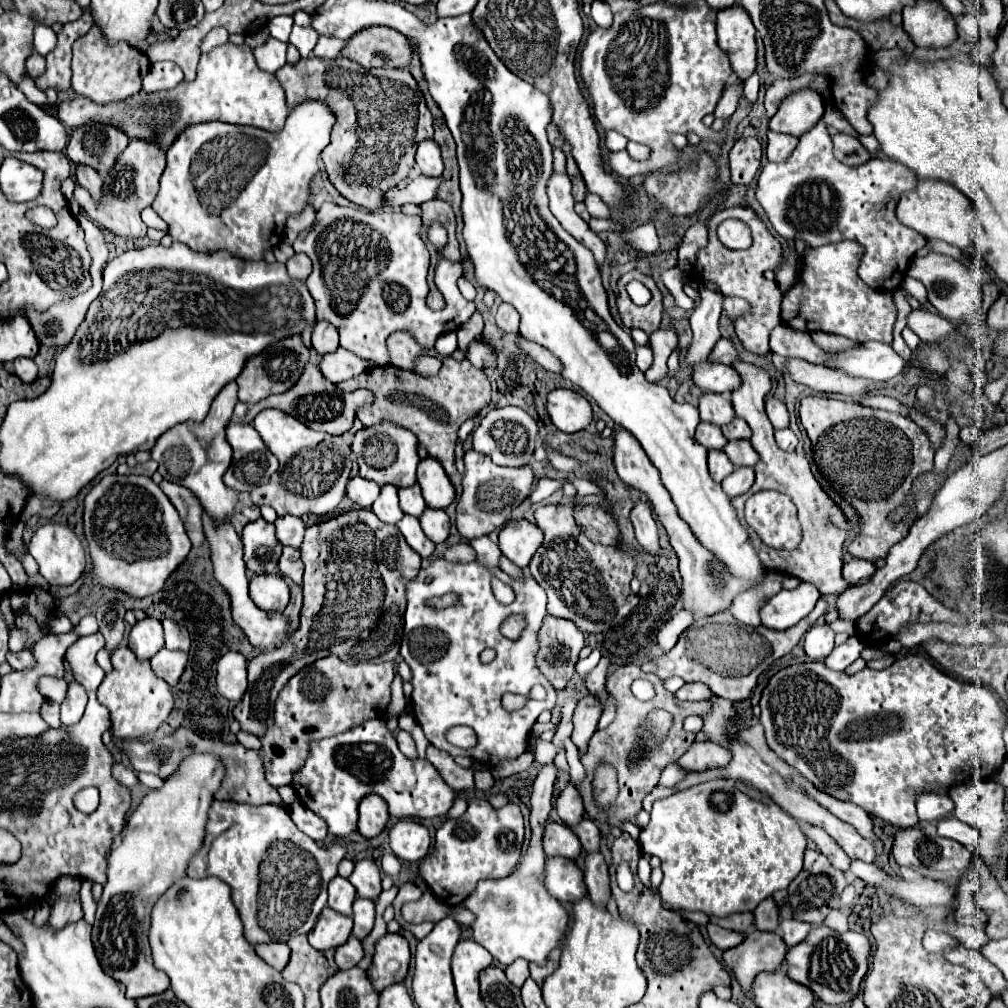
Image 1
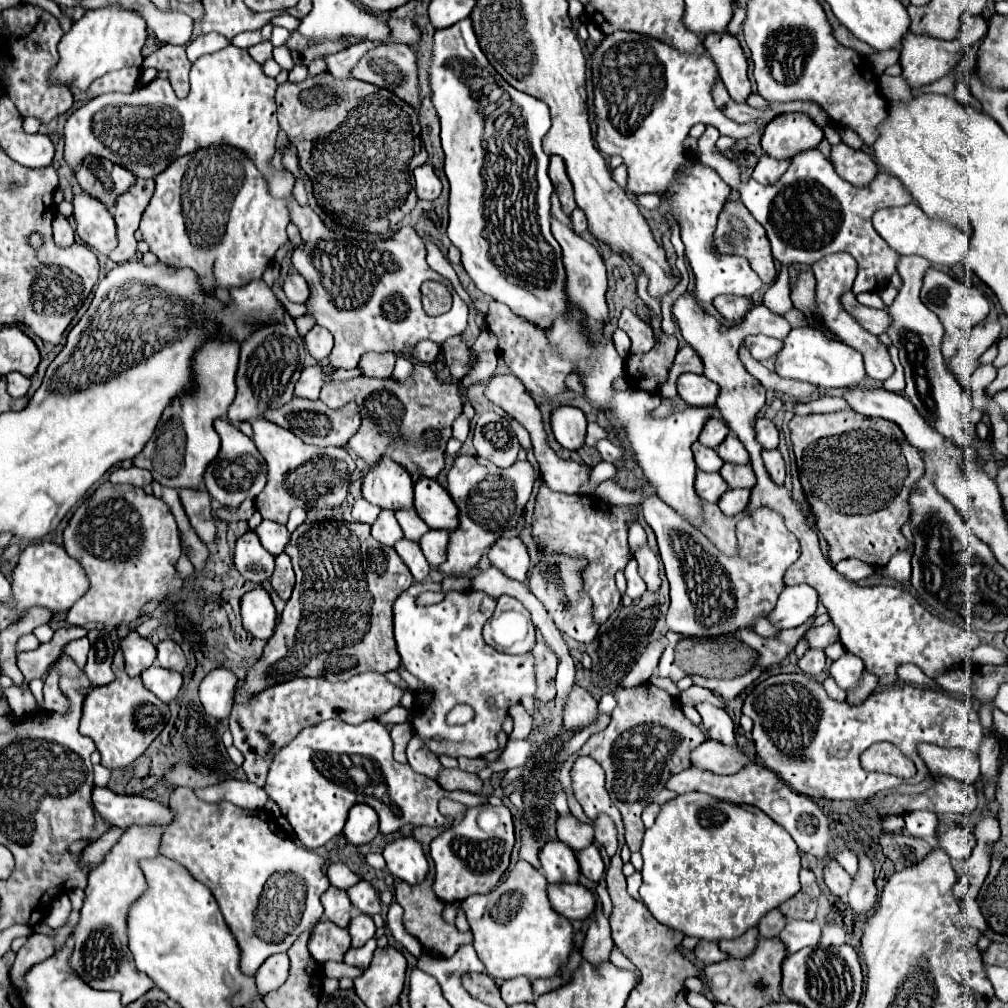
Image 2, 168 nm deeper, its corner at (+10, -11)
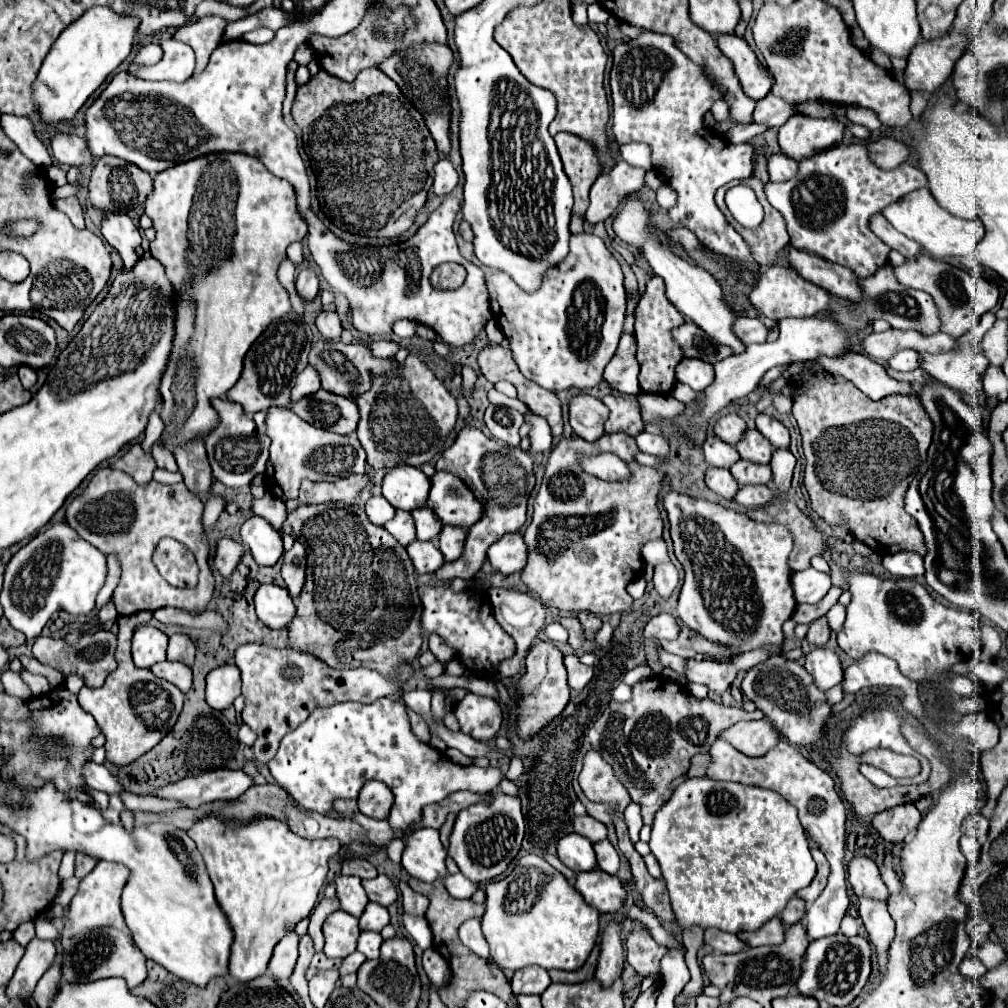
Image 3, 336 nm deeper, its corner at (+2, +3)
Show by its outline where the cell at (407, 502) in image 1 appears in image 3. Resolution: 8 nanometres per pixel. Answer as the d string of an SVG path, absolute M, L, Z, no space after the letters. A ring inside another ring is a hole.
M426 506L416 508L412 512L412 518L416 522L416 534L418 534L420 542L430 542L430 540L438 538L440 530L442 530L442 522L438 520L438 516L434 516L434 512L430 512L430 508L426 508Z

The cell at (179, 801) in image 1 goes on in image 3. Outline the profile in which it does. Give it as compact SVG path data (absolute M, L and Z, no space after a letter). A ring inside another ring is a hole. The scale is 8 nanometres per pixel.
M98 862L96 868L82 878L78 892L74 894L70 906L68 906L68 914L64 920L64 928L62 928L62 978L70 984L84 984L84 982L96 982L102 978L110 978L110 976L120 976L126 980L128 988L132 990L134 986L142 984L146 980L146 956L134 946L134 940L130 936L130 930L126 928L122 910L120 910L120 894L122 888L126 884L126 868L122 868L122 864L110 864L110 862Z

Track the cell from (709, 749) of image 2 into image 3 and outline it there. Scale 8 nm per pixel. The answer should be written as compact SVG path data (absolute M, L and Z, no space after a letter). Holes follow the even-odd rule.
M766 718L754 722L738 722L734 728L722 732L720 738L730 740L730 744L740 748L740 752L746 756L762 756L780 742L780 734Z

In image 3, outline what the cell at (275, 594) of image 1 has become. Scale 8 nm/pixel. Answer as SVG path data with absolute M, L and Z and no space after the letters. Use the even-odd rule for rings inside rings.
M262 584L254 596L256 616L268 628L286 628L296 616L296 606L286 588Z

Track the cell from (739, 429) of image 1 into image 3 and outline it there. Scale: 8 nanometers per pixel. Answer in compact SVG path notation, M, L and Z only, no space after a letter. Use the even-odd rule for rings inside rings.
M748 430L748 434L736 444L736 450L742 460L750 460L756 464L770 464L774 446L758 430Z

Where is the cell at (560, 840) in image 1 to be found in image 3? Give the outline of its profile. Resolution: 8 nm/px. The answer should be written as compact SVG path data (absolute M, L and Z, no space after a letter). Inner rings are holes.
M580 834L564 836L558 842L558 858L576 874L578 872L590 872L598 866L592 842Z

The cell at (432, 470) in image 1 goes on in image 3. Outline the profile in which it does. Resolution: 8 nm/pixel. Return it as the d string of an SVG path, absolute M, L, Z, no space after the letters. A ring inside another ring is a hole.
M448 472L434 474L428 508L436 512L442 524L460 528L470 528L484 516L484 504L460 478Z

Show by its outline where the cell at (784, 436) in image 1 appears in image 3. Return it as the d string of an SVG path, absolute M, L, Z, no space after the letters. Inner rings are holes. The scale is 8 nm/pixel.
M776 450L772 456L772 474L774 474L774 490L778 492L778 496L786 494L790 490L792 484L792 472L794 472L794 464L796 458L792 456L790 450Z

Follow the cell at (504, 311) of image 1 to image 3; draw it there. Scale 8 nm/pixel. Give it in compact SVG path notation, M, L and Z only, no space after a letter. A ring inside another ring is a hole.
M594 234L572 236L570 252L558 266L550 268L542 286L536 292L522 292L522 288L510 280L510 276L502 270L496 270L488 278L488 290L492 300L492 314L504 336L510 340L510 350L514 352L514 362L520 372L536 382L538 386L560 392L560 390L588 390L602 382L602 372L606 364L612 360L618 348L618 340L624 326L626 316L626 290L622 286L622 270L618 260L610 254L604 242Z

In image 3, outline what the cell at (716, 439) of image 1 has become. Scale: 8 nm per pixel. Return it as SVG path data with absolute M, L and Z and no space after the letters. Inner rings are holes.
M716 436L706 438L702 448L704 448L704 460L708 462L708 466L714 466L714 468L730 468L734 462L740 460L736 448L728 446Z

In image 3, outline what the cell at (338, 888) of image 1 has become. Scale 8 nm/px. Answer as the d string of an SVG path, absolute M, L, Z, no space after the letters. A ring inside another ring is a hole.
M338 876L336 880L338 898L342 904L342 910L346 910L352 916L362 916L366 904L370 902L366 896L366 890L362 888L360 878L356 876Z

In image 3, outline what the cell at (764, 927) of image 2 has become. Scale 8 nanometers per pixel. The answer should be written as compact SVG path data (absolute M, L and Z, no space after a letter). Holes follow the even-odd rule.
M794 896L788 904L786 904L786 908L784 908L784 912L782 912L782 922L786 924L786 926L792 926L792 924L796 924L796 922L800 922L802 918L804 918L804 914L806 914L806 902L804 900L800 900L798 896Z

